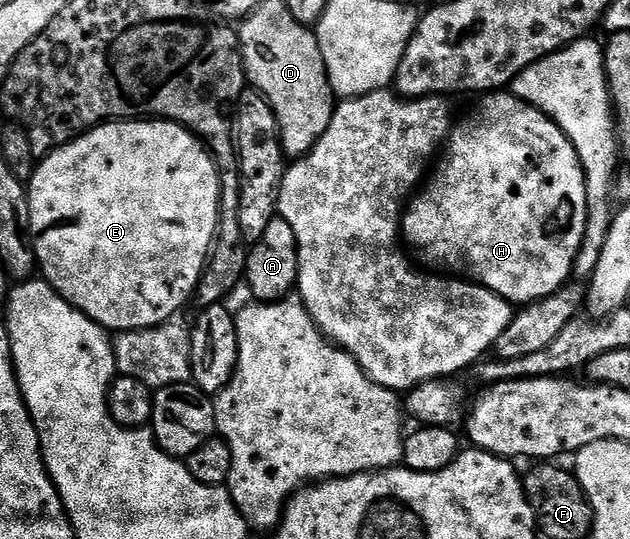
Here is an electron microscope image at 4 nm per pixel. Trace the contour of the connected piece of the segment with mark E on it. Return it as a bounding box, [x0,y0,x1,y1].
[27,119,220,333]

